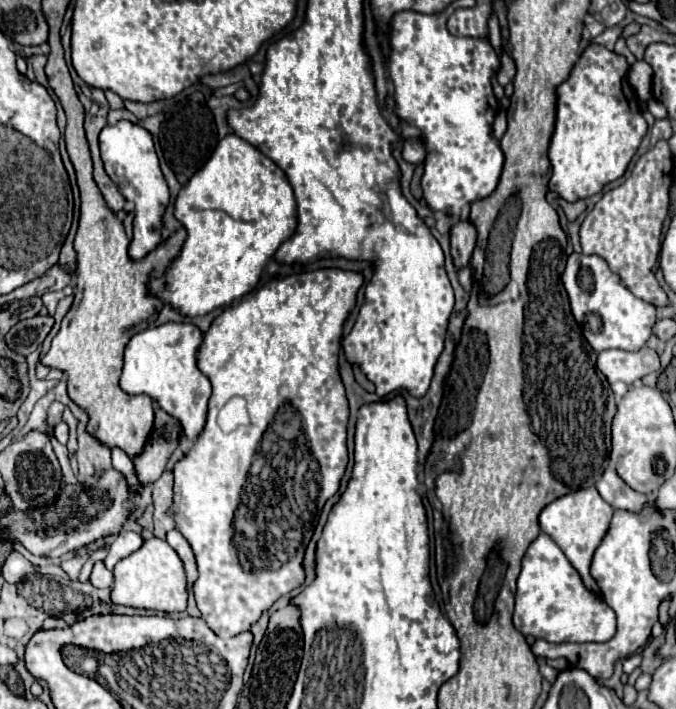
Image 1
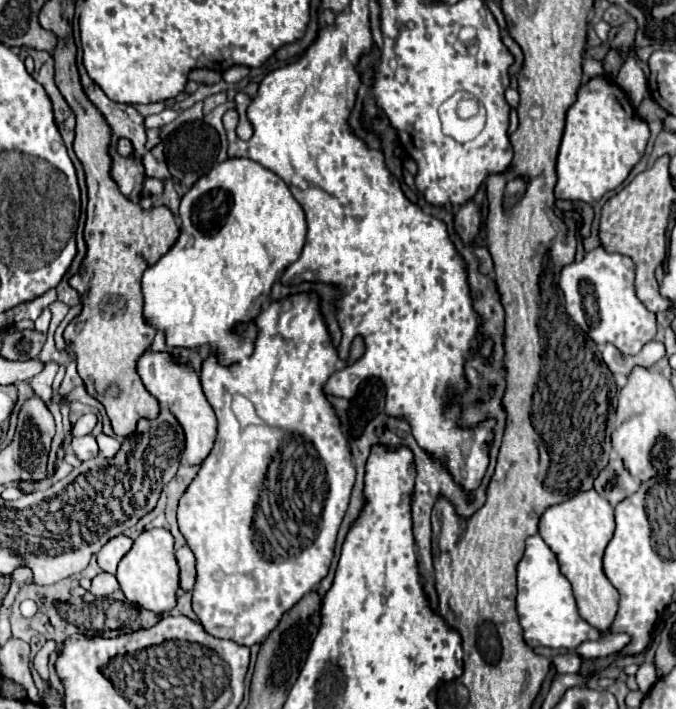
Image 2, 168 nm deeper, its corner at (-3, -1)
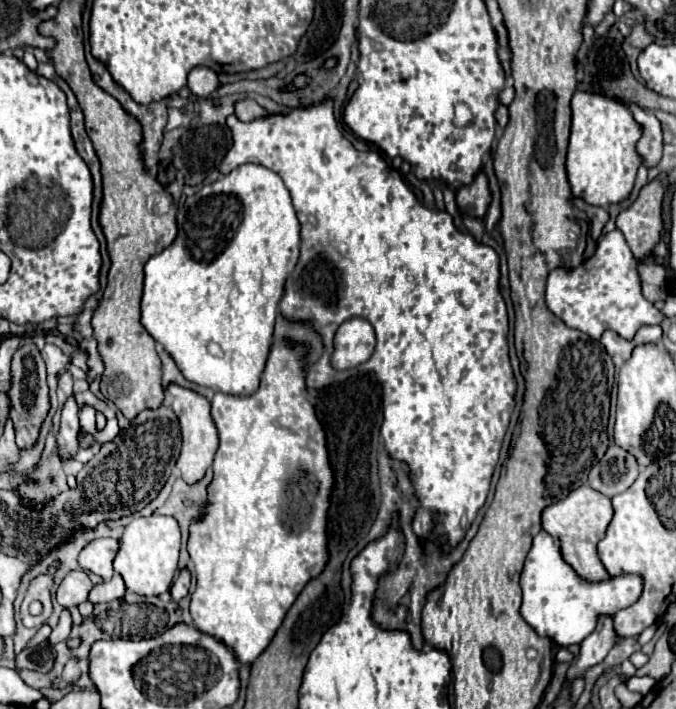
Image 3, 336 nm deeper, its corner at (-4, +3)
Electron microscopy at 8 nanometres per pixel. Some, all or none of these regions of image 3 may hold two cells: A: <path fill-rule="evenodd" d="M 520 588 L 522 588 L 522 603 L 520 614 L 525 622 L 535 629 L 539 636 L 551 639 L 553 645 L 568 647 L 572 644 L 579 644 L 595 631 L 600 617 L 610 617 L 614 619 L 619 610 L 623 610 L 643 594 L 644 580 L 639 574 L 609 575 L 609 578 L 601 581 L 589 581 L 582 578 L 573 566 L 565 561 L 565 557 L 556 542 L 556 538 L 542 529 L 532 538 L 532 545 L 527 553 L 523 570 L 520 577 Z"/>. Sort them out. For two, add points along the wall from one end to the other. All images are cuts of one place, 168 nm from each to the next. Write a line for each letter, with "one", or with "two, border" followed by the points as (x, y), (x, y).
A: one

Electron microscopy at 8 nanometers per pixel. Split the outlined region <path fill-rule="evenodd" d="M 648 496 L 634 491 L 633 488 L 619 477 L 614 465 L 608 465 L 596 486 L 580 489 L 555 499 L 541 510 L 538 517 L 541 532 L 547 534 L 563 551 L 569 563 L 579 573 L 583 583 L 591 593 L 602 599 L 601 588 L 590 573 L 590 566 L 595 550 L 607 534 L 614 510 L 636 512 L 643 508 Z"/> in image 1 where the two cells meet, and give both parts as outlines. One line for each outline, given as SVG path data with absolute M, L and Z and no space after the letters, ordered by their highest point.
M613 464L605 468L602 477L597 481L596 488L601 498L607 501L613 510L636 512L643 508L644 502L648 499L648 496L634 491L627 485L627 482L619 477Z
M593 486L555 499L541 510L538 517L541 532L557 543L569 563L575 568L576 573L579 573L585 587L600 599L602 599L602 591L590 573L590 566L595 550L607 534L613 513L613 507L601 498L596 486Z

